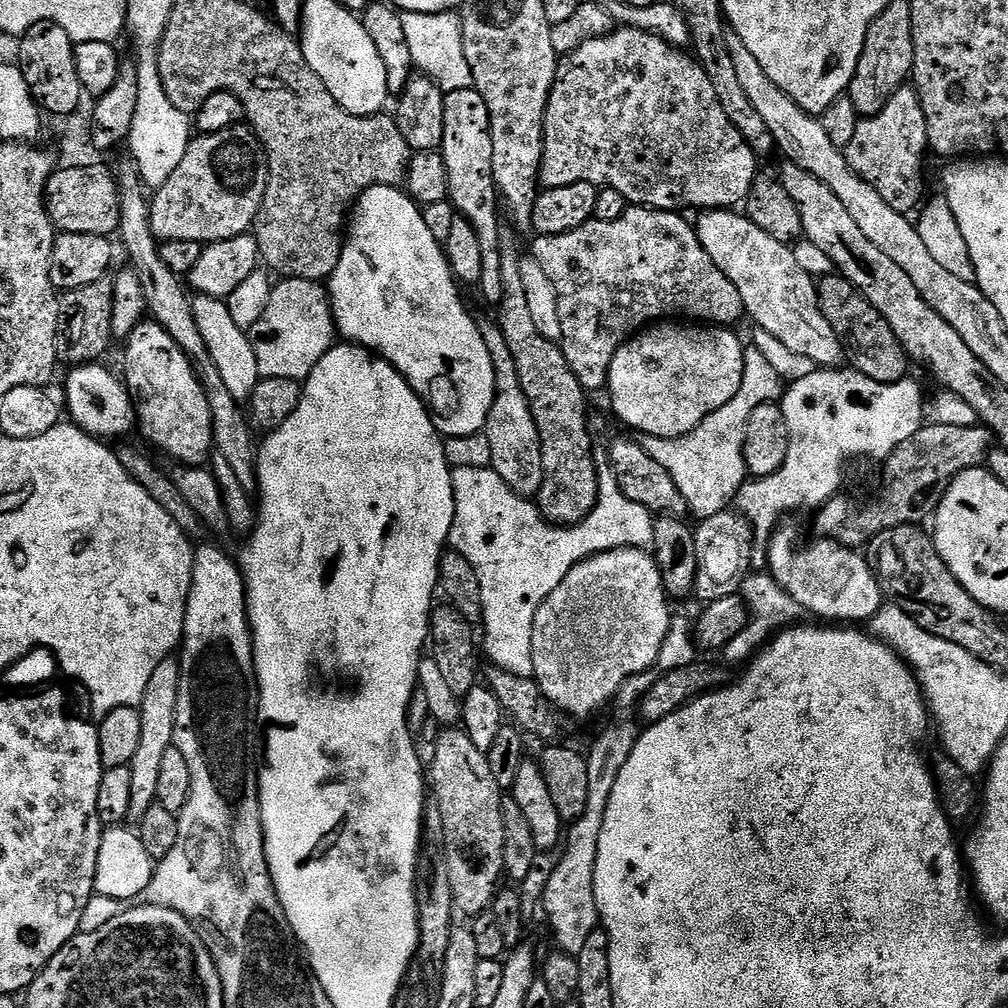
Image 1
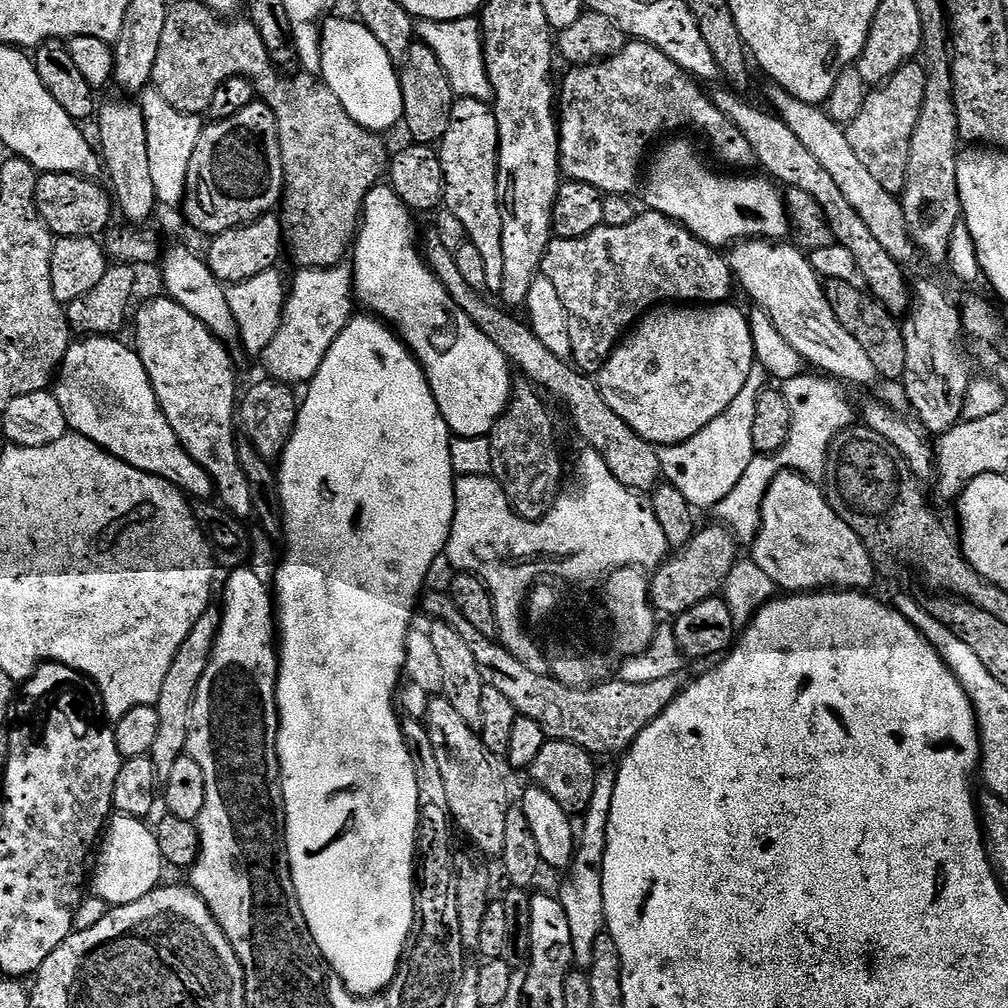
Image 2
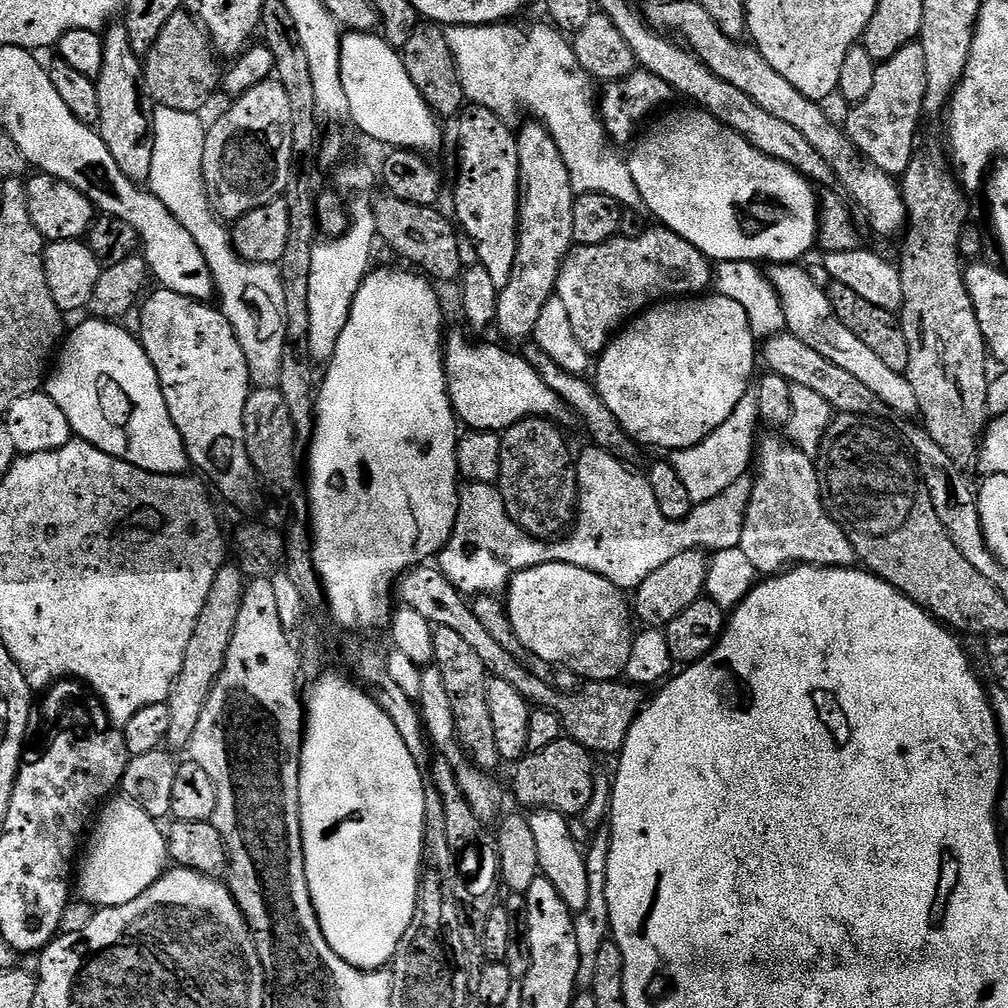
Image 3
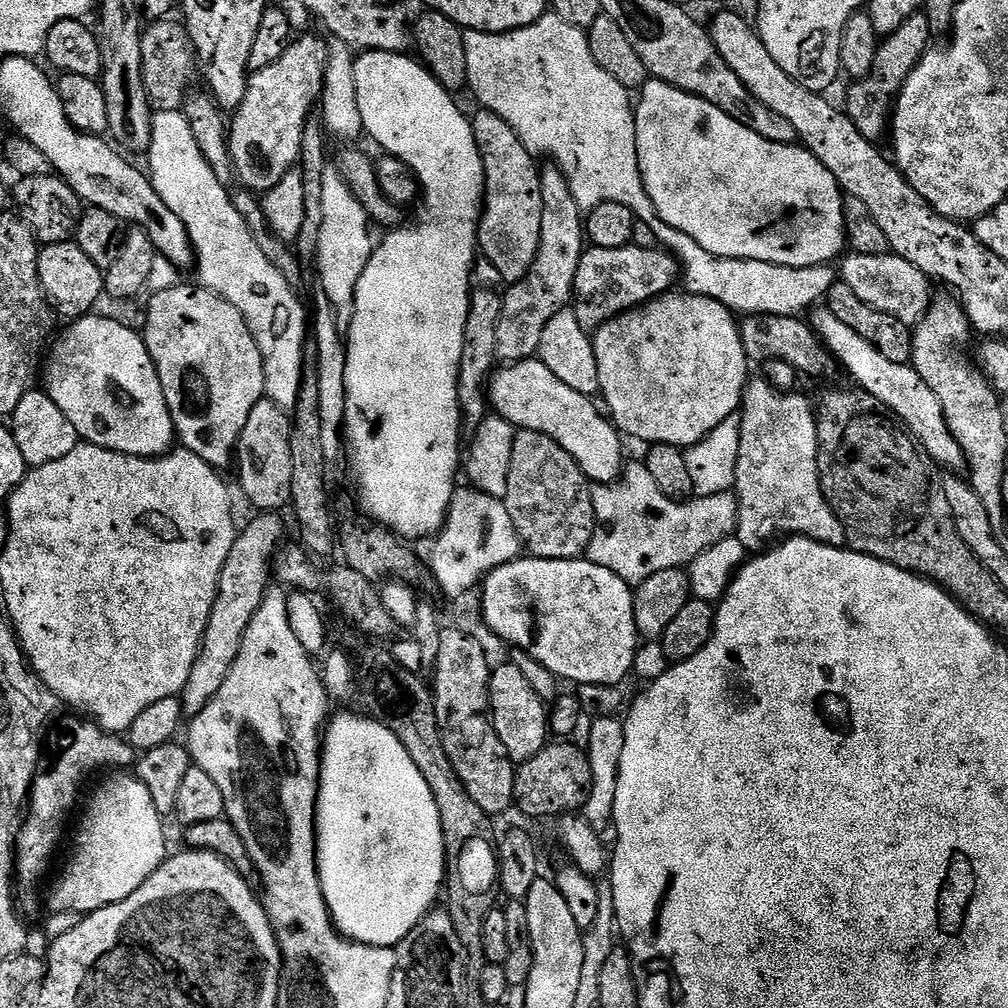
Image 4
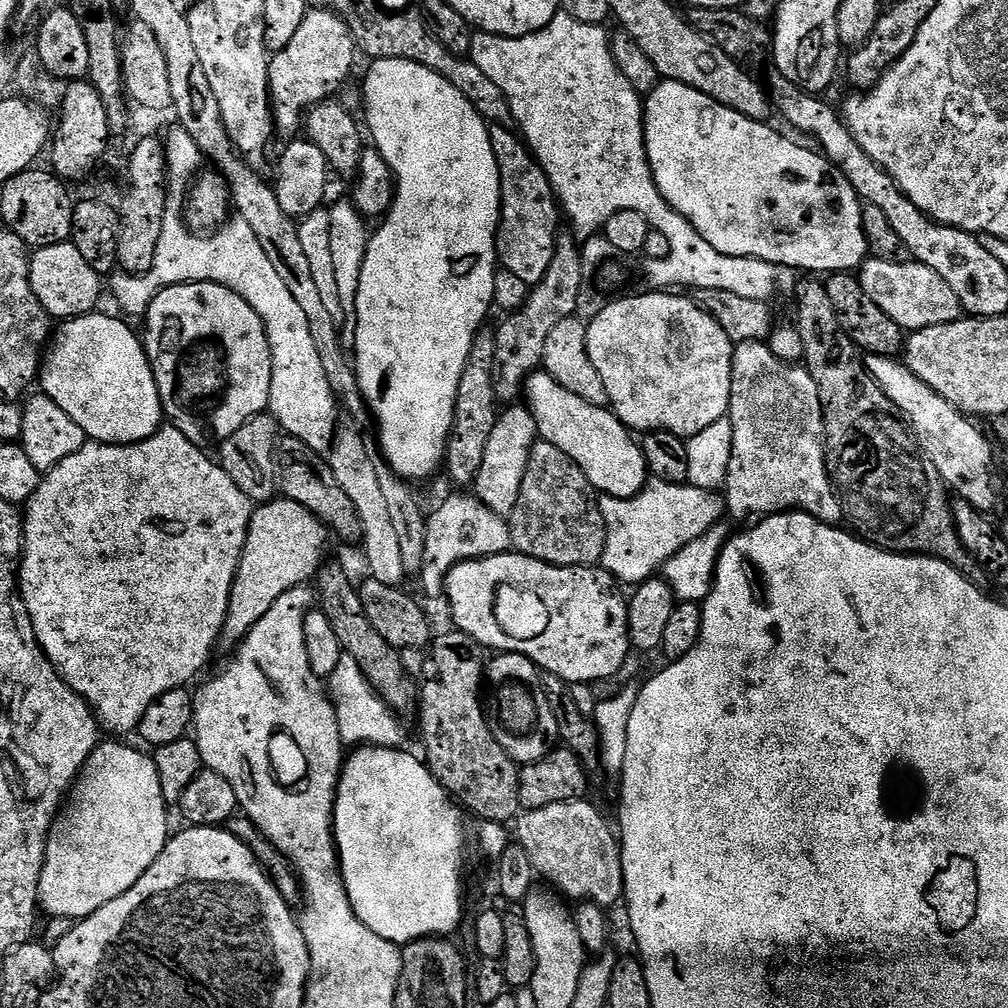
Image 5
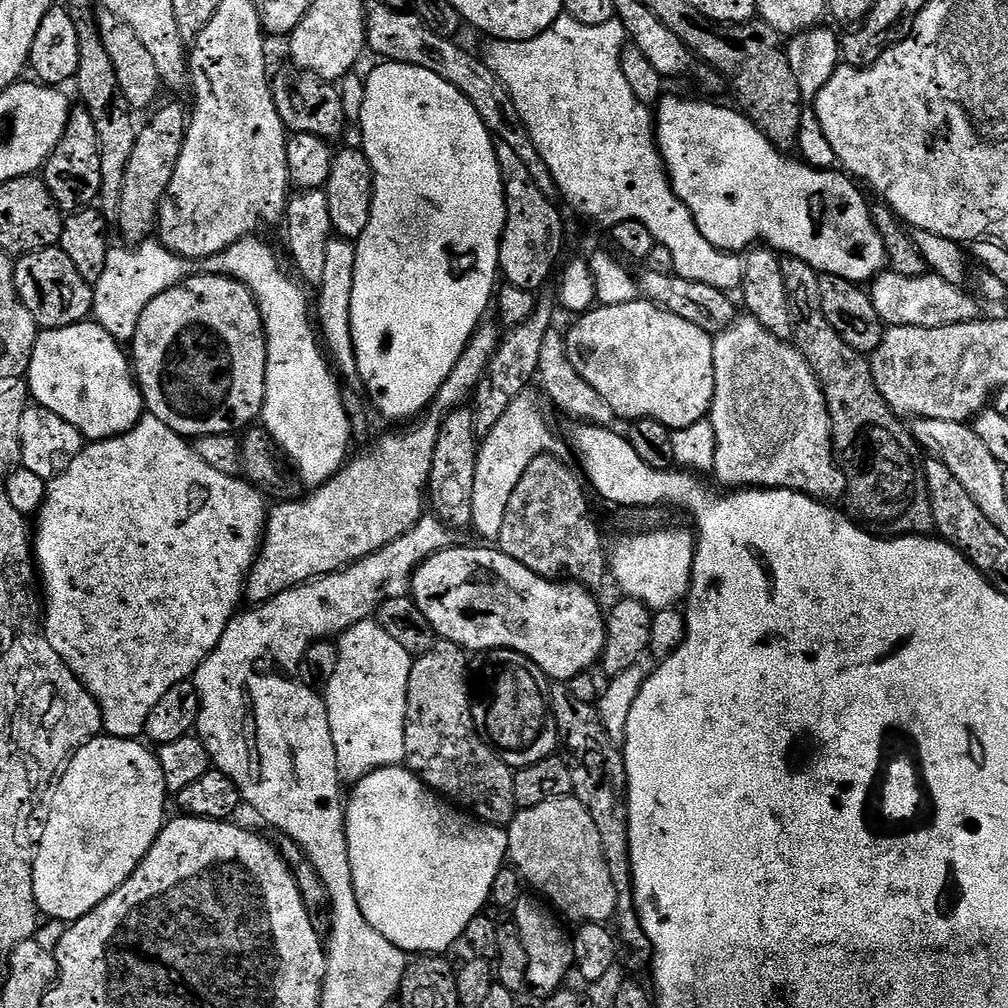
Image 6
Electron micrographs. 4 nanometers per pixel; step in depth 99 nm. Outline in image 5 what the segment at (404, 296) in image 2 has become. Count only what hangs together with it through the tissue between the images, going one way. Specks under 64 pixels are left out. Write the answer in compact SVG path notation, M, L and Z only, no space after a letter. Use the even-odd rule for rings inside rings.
M537 370L528 377L522 396L525 401L528 399L526 407L532 413L539 439L546 444L555 444L558 450L562 450L562 454L569 456L582 470L582 474L586 474L597 493L625 500L643 490L650 476L644 449L638 443L637 437L612 411L594 406L578 398L578 394L570 394L570 390L563 388L549 372L543 370Z

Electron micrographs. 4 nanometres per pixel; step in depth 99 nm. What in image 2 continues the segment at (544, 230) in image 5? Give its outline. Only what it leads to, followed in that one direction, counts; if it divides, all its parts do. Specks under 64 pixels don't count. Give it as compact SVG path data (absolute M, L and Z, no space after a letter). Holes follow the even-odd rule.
M455 99L449 128L444 139L438 144L444 175L443 207L462 222L467 243L472 244L474 250L478 250L478 254L482 254L482 263L486 265L486 289L492 294L499 294L502 290L502 214L498 202L499 149L498 122L493 105L478 99Z

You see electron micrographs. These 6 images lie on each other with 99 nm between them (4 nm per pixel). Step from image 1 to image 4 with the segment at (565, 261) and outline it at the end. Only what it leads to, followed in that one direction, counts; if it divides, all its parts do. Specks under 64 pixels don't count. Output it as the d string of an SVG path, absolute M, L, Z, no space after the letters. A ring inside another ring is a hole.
M629 246L627 248L589 247L580 256L574 293L574 311L585 330L595 330L615 316L639 308L649 300L667 293L678 280L678 260L657 246Z

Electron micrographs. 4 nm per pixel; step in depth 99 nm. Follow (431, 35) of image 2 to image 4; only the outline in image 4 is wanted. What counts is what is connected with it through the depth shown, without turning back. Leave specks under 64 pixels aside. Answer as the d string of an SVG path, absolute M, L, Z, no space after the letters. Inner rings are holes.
M545 14L530 26L515 28L513 32L465 31L463 44L467 87L476 95L479 107L502 118L533 156L552 159L549 161L568 180L570 194L581 210L591 210L606 202L618 202L631 209L636 204L649 203L636 153L633 97L631 100L627 90L600 65L603 63L593 52L587 31L567 25L555 14Z

